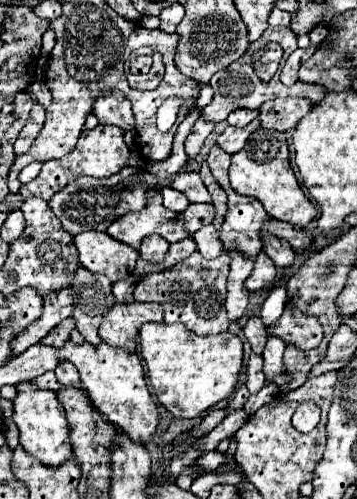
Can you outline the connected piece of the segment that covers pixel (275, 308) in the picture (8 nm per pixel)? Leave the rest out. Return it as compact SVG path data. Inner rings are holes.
M279 283L279 285L269 293L269 297L265 299L265 303L263 303L263 307L261 307L261 319L263 319L263 323L265 323L265 325L275 323L275 319L281 317L285 303L287 303L287 285L285 285L285 283Z

